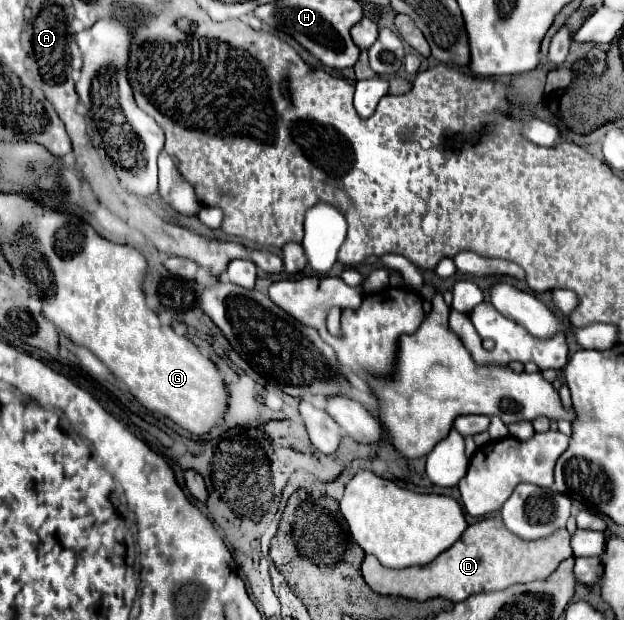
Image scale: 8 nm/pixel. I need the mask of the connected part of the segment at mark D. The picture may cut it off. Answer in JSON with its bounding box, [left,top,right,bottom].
[362,517,572,603]

